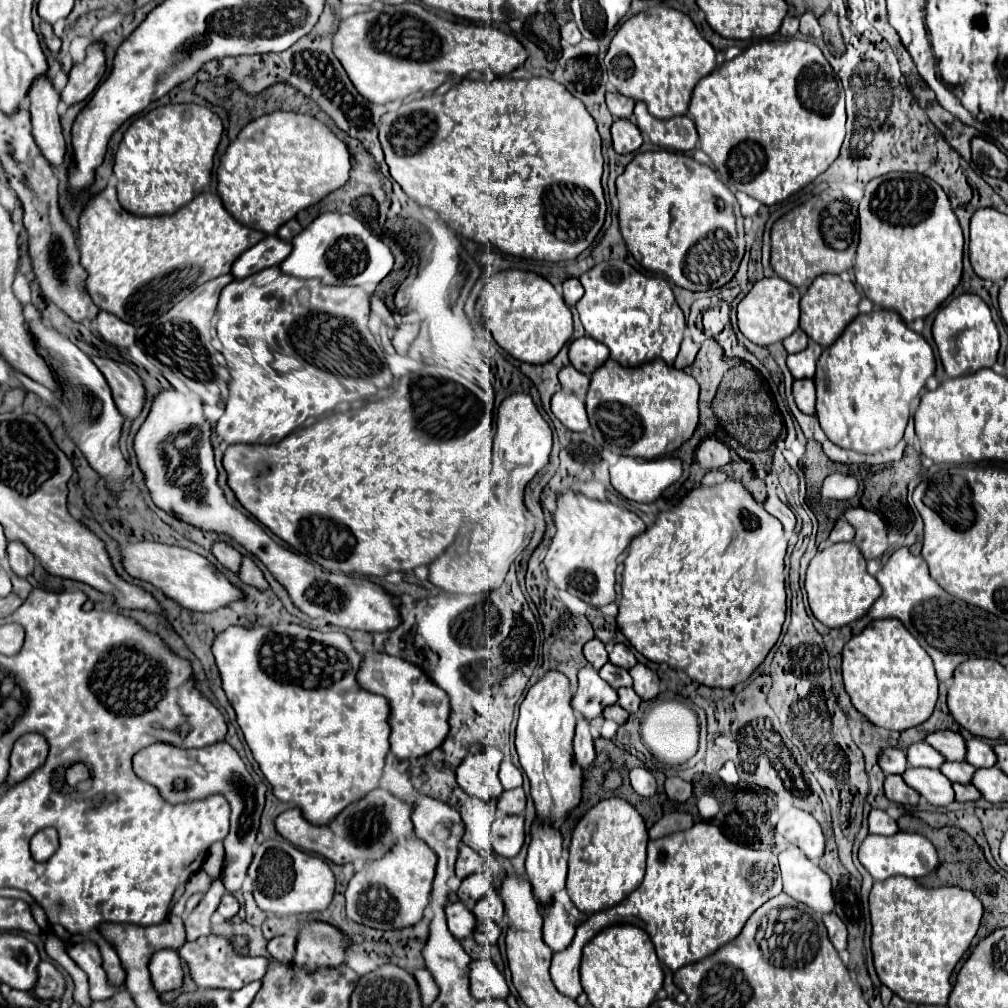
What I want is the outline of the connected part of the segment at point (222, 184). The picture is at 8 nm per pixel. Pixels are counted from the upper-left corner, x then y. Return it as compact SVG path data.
M272 112L248 122L236 140L220 156L218 174L218 196L224 208L248 228L256 228L266 234L276 230L294 218L300 210L314 206L332 190L342 188L348 182L350 154L342 140L338 140L322 122L308 114L298 112Z

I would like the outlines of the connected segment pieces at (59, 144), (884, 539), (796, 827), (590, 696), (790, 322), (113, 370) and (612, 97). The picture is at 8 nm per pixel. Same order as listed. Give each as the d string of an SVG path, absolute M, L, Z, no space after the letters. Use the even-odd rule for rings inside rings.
M40 76L40 80L32 82L28 92L30 100L30 120L32 120L32 136L36 146L50 162L50 166L60 166L66 154L66 142L62 136L62 126L58 120L58 104L60 92L54 88L48 76Z
M850 508L844 518L856 528L856 546L864 552L866 560L878 558L888 550L888 532L880 516L866 508Z
M792 808L776 824L774 839L777 856L788 848L800 848L810 858L810 862L819 866L820 856L824 854L824 834L812 814Z
M588 664L578 674L578 690L572 698L572 708L586 720L602 716L604 708L618 702L616 690L604 682L598 672Z
M780 276L758 280L752 286L752 290L738 304L740 332L748 340L752 340L760 346L770 346L774 342L782 342L786 336L790 336L798 328L798 320L800 320L798 302L800 302L800 290L796 286L792 286L790 282L782 280Z
M96 356L92 358L92 362L98 366L98 370L108 380L120 414L130 420L138 418L146 402L146 388L144 388L142 378L130 366L110 360L110 358Z
M608 92L606 94L606 104L610 108L610 112L614 114L614 118L632 118L632 110L634 110L634 100L626 98L618 92Z

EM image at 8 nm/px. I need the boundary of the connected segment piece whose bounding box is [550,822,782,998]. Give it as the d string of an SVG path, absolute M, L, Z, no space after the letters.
M696 822L690 830L650 840L644 882L618 906L596 912L578 924L572 944L564 952L554 952L550 968L552 982L562 994L578 998L582 992L578 968L588 936L594 938L606 926L620 922L646 930L656 946L658 958L676 972L732 942L752 912L780 892L778 858L770 850L752 850L728 840L710 822Z

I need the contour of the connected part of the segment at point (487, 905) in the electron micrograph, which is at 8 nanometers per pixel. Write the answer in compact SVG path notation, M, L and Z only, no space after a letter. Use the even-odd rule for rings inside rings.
M490 888L486 892L486 896L482 900L478 900L478 904L474 906L472 910L476 914L476 918L480 922L486 922L486 920L494 920L496 924L502 922L502 916L504 916L504 902L498 894L496 888Z

